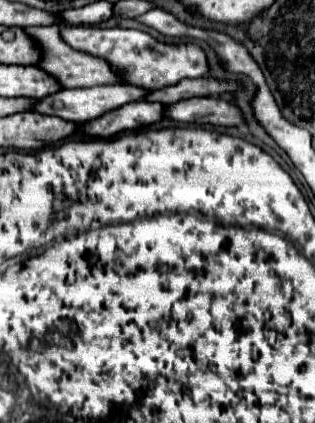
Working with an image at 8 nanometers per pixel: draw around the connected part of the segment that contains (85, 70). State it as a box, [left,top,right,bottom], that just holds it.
[27,26,119,88]

